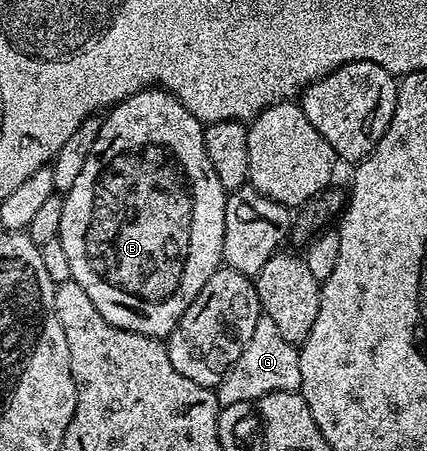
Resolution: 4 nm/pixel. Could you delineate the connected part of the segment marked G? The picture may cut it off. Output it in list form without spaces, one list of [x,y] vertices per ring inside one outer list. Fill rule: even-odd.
[[[261,318],[255,325],[255,333],[251,341],[247,341],[247,349],[239,353],[239,361],[225,374],[225,380],[215,389],[217,402],[221,407],[253,403],[262,399],[267,393],[276,391],[300,391],[301,378],[299,377],[299,351],[296,346],[283,341],[275,321]]]

